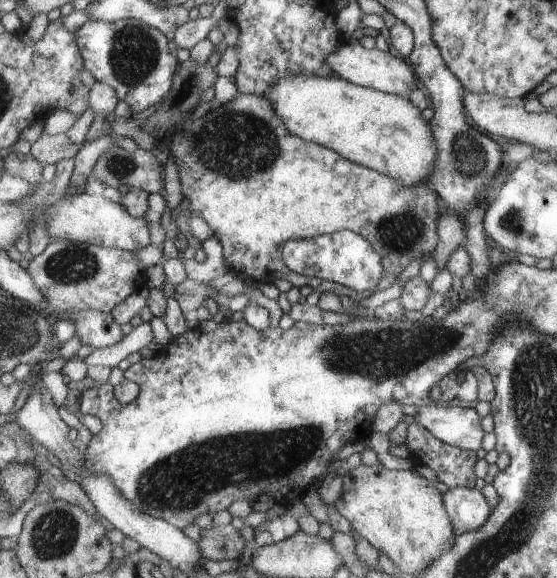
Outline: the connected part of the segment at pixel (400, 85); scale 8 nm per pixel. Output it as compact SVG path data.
M345 40L344 44L332 55L333 71L335 77L353 82L354 84L376 89L393 95L409 97L410 93L419 89L417 73L411 65L407 65L402 57L395 57L391 53L383 53L374 47L367 49L361 43Z

